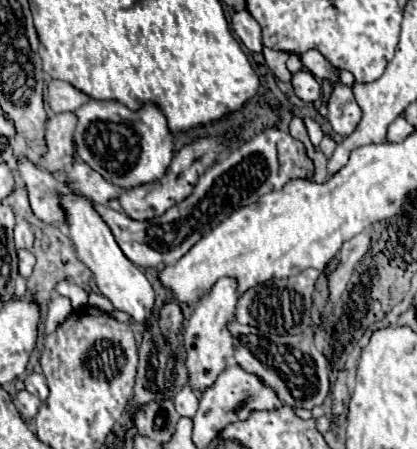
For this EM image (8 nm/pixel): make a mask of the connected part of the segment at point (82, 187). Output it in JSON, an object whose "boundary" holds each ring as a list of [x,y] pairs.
{"boundary":[[[74,163],[66,171],[66,181],[72,189],[80,191],[82,195],[90,197],[94,203],[100,203],[100,205],[108,205],[110,199],[116,199],[122,193],[120,187],[106,181],[100,173],[90,169],[90,165],[86,163]]]}

